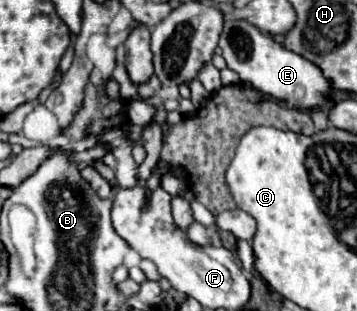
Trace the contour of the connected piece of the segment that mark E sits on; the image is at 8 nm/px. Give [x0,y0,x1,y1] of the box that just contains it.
[218,17,332,111]

